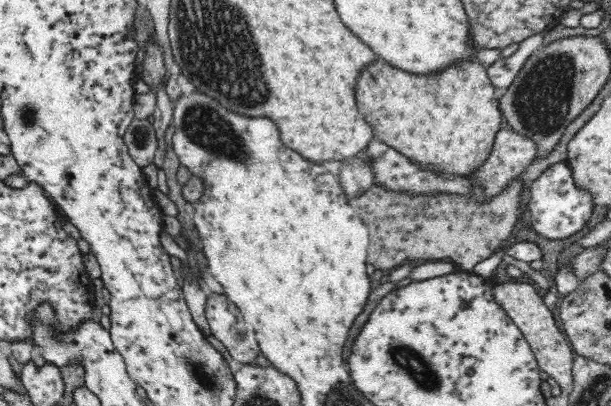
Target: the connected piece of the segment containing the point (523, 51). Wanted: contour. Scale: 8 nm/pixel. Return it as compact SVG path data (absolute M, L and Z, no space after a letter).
M545 32L536 33L519 43L518 49L510 57L501 57L501 49L480 49L476 61L490 65L486 69L491 85L496 89L506 91L515 81L526 59L544 45Z

